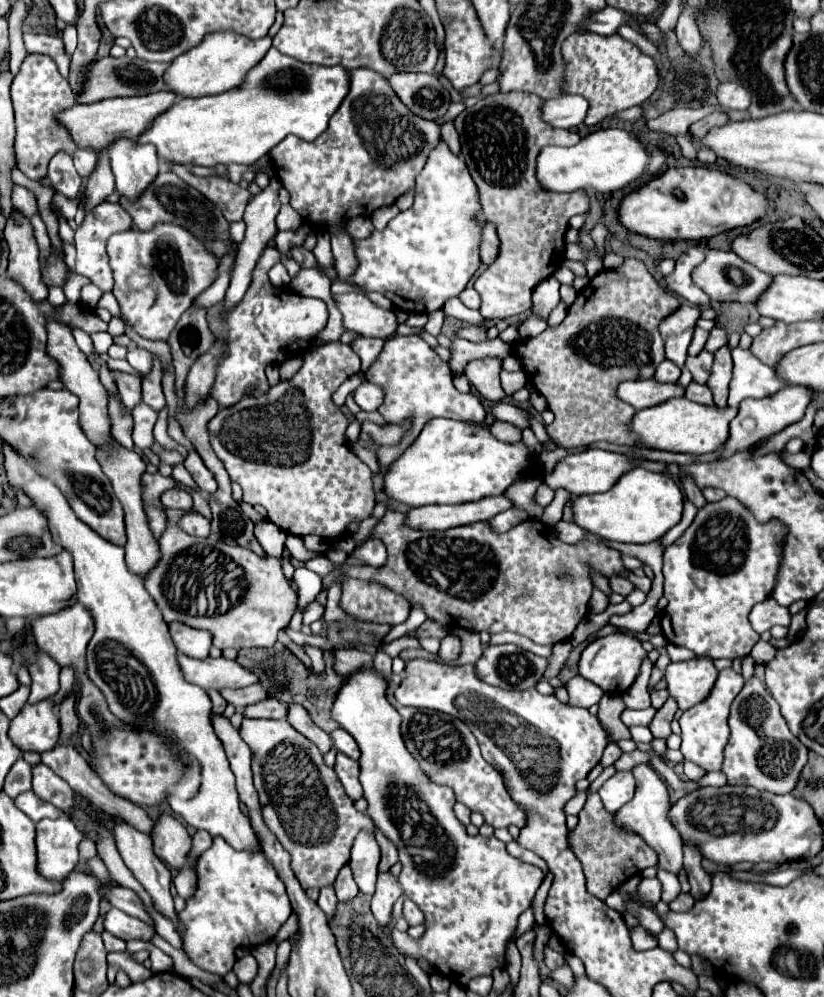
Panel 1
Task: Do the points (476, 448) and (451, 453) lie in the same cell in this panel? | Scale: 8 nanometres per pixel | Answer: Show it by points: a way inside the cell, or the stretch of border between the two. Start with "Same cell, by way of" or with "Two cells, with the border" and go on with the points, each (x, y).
Same cell, by way of (463, 440)

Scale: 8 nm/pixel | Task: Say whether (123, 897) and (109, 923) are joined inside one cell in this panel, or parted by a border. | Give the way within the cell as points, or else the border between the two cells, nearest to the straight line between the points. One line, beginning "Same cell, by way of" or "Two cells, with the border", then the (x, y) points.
Two cells, with the border (113, 907), (154, 927)

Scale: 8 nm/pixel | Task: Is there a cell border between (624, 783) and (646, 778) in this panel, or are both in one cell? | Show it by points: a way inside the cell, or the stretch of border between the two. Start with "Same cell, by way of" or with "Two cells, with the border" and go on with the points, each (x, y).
Two cells, with the border (616, 813), (625, 804), (628, 804), (635, 795), (636, 780), (631, 771)

